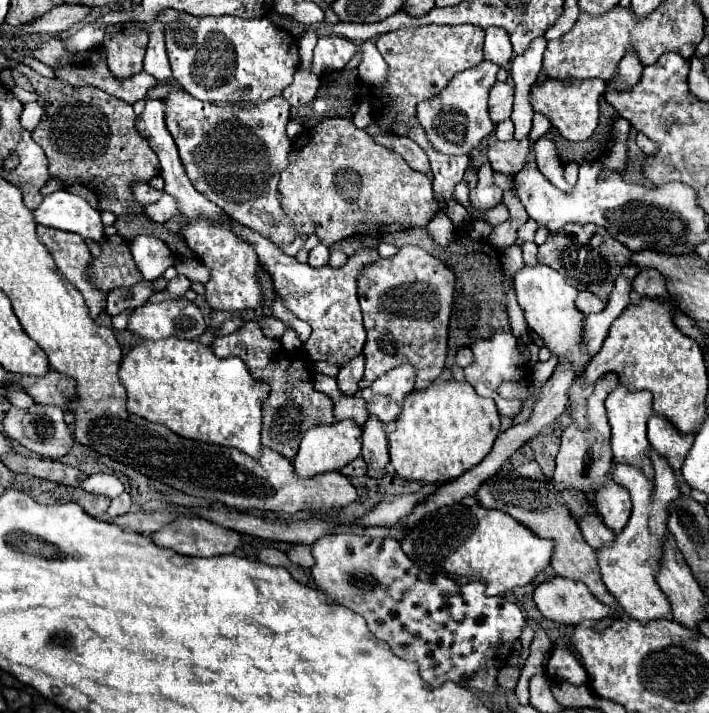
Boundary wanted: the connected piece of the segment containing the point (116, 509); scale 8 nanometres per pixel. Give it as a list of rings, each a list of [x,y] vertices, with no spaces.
[[[123,492],[119,498],[111,500],[111,506],[107,510],[107,516],[109,518],[117,518],[121,514],[127,514],[131,510],[131,496],[127,492]]]

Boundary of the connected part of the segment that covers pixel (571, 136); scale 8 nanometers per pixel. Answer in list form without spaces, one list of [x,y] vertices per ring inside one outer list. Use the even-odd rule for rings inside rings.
[[[545,78],[543,84],[533,84],[529,98],[535,112],[543,114],[551,120],[551,124],[559,130],[559,134],[567,140],[579,142],[587,140],[599,120],[599,96],[605,92],[605,82],[601,78],[587,78],[587,80],[559,80],[559,78]]]

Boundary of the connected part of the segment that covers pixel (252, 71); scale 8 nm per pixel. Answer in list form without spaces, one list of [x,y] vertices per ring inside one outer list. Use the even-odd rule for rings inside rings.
[[[161,10],[159,20],[165,30],[165,48],[173,68],[173,78],[183,86],[185,92],[203,102],[265,102],[279,96],[291,82],[299,68],[297,40],[285,28],[273,24],[269,18],[237,18],[237,16],[191,16],[179,10]]]

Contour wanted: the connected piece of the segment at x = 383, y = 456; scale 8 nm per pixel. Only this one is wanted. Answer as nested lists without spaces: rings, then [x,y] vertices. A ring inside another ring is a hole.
[[[369,418],[363,428],[363,458],[367,462],[367,476],[381,478],[387,472],[389,450],[383,422]]]

